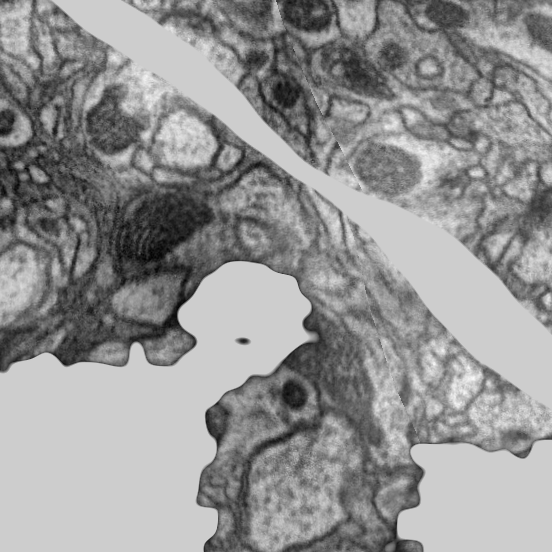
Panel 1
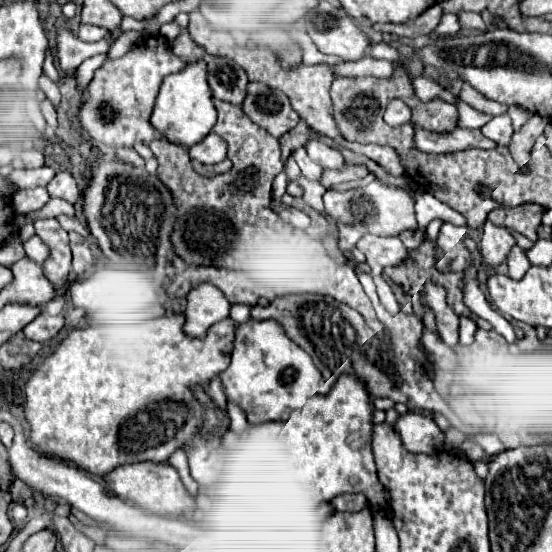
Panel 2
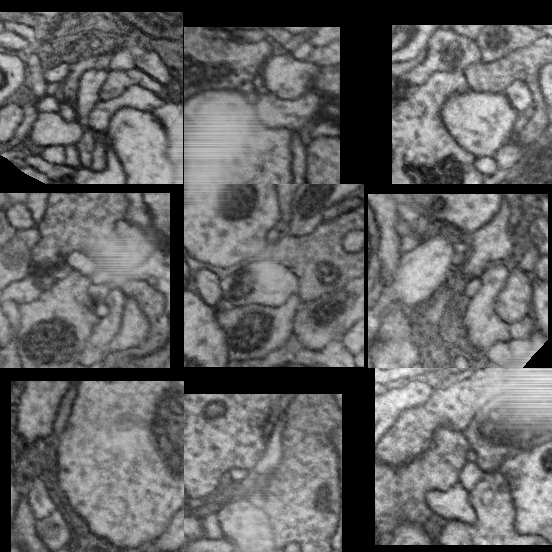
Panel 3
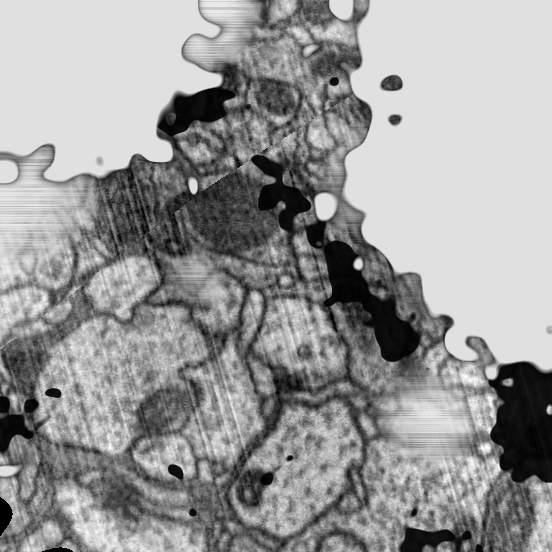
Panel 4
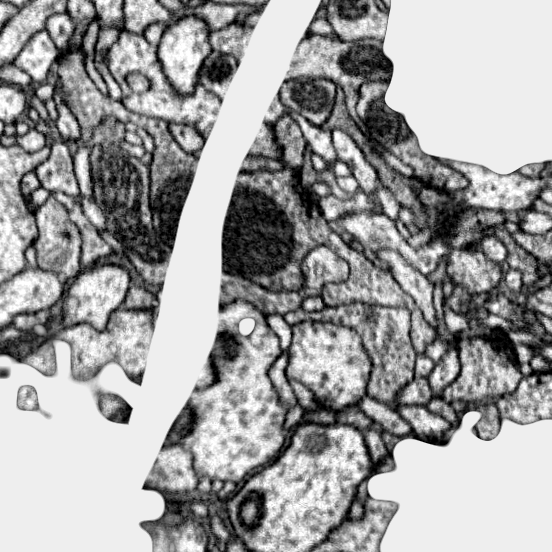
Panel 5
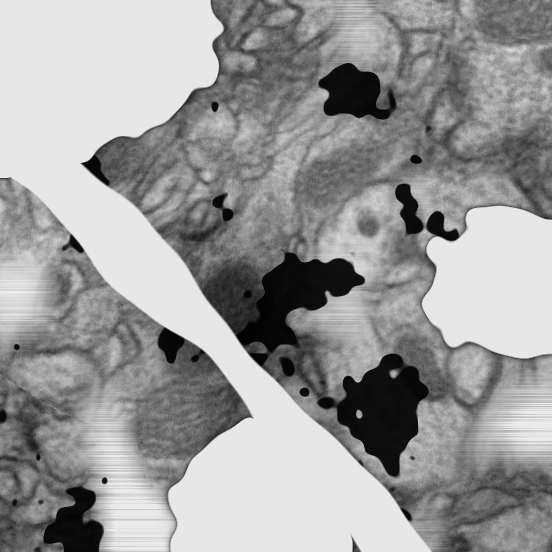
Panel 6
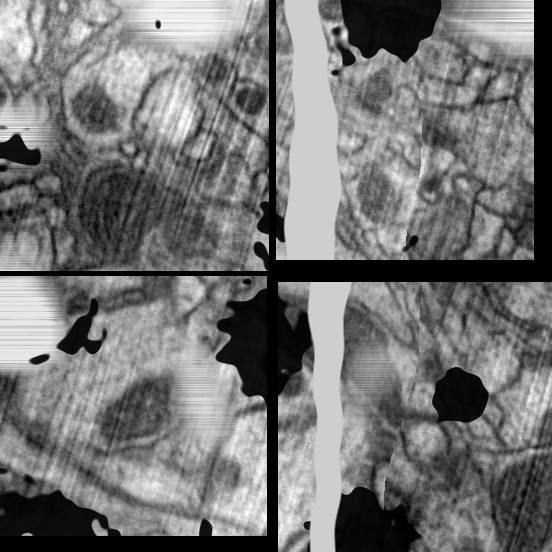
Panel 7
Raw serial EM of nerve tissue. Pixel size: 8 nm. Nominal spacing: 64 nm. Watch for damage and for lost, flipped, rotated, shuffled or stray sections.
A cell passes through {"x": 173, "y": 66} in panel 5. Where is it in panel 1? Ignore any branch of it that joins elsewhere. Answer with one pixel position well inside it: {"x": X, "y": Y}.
{"x": 187, "y": 143}

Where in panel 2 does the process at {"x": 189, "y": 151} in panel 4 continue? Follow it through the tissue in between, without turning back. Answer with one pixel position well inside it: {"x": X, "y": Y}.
{"x": 212, "y": 151}

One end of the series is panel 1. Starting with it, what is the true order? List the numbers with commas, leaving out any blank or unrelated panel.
1, 3, 7, 2, 6, 4, 5

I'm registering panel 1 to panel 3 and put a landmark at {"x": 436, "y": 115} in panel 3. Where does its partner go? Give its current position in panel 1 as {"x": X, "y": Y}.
{"x": 168, "y": 97}

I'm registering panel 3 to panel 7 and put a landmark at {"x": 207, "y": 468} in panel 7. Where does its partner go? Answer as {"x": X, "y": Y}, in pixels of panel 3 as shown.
{"x": 424, "y": 223}

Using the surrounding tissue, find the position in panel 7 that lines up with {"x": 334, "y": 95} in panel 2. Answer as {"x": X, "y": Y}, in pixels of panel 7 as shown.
{"x": 344, "y": 81}

